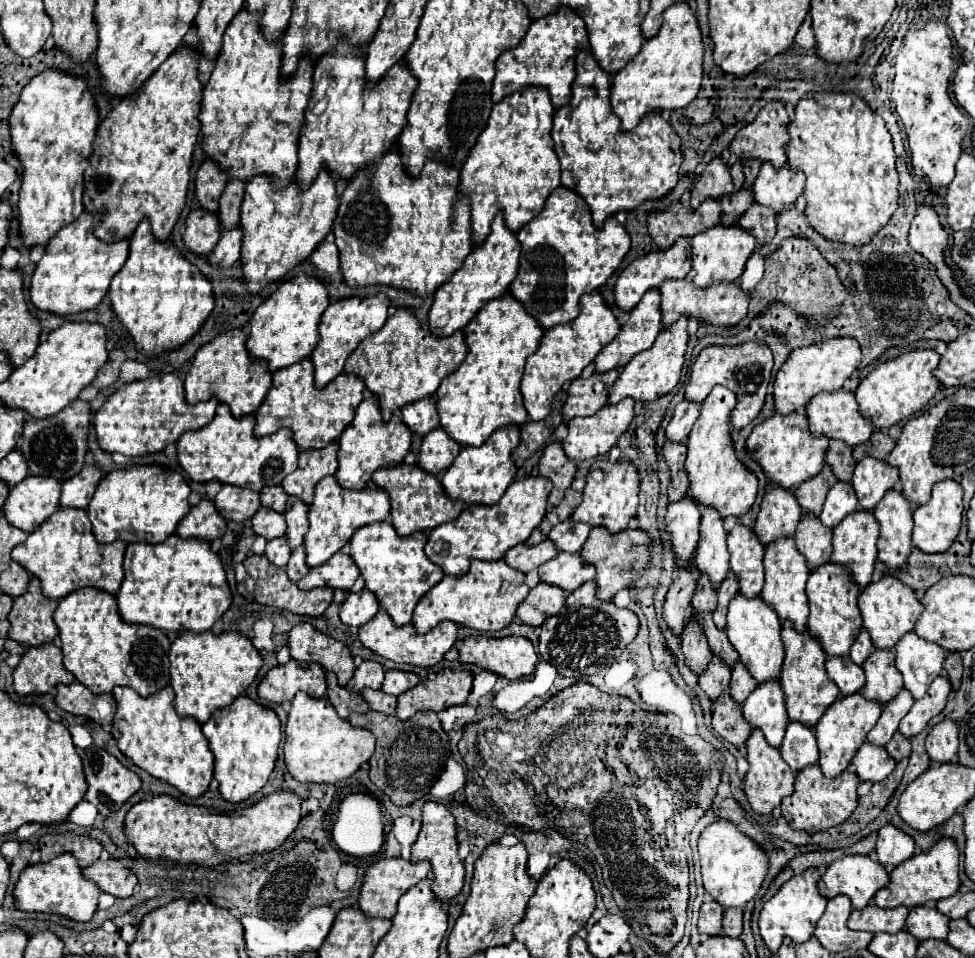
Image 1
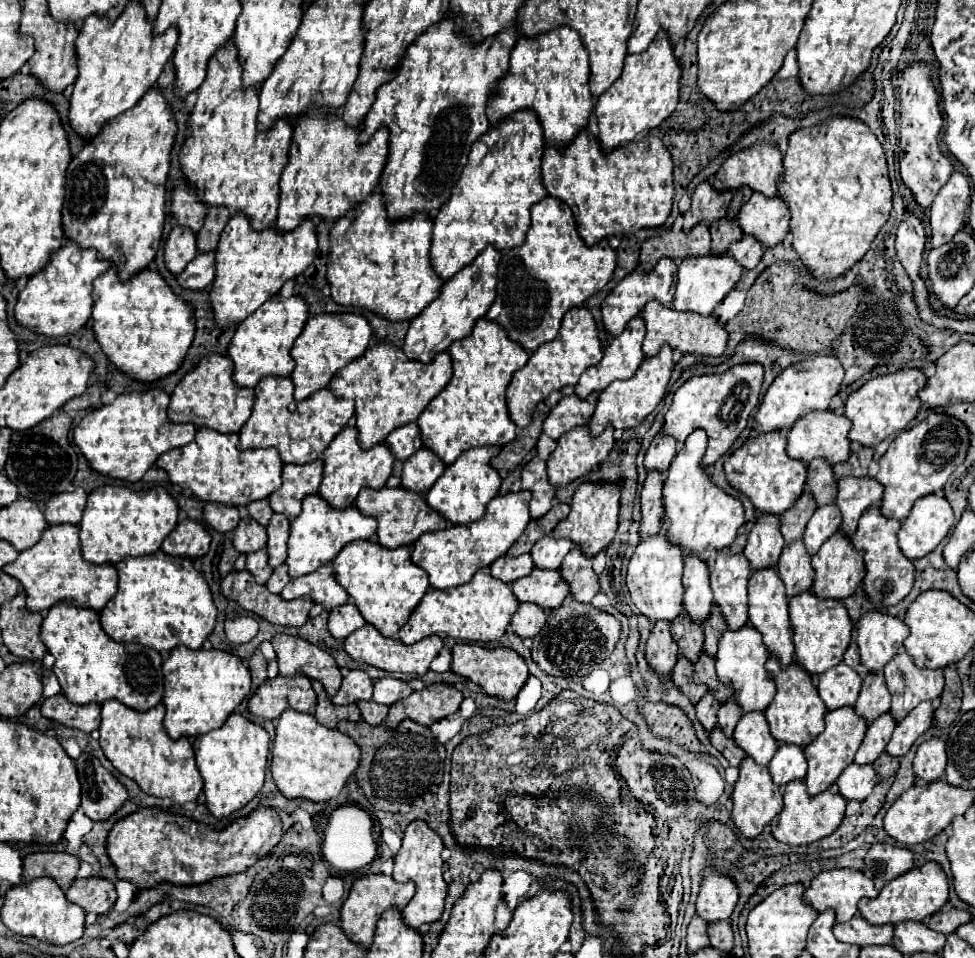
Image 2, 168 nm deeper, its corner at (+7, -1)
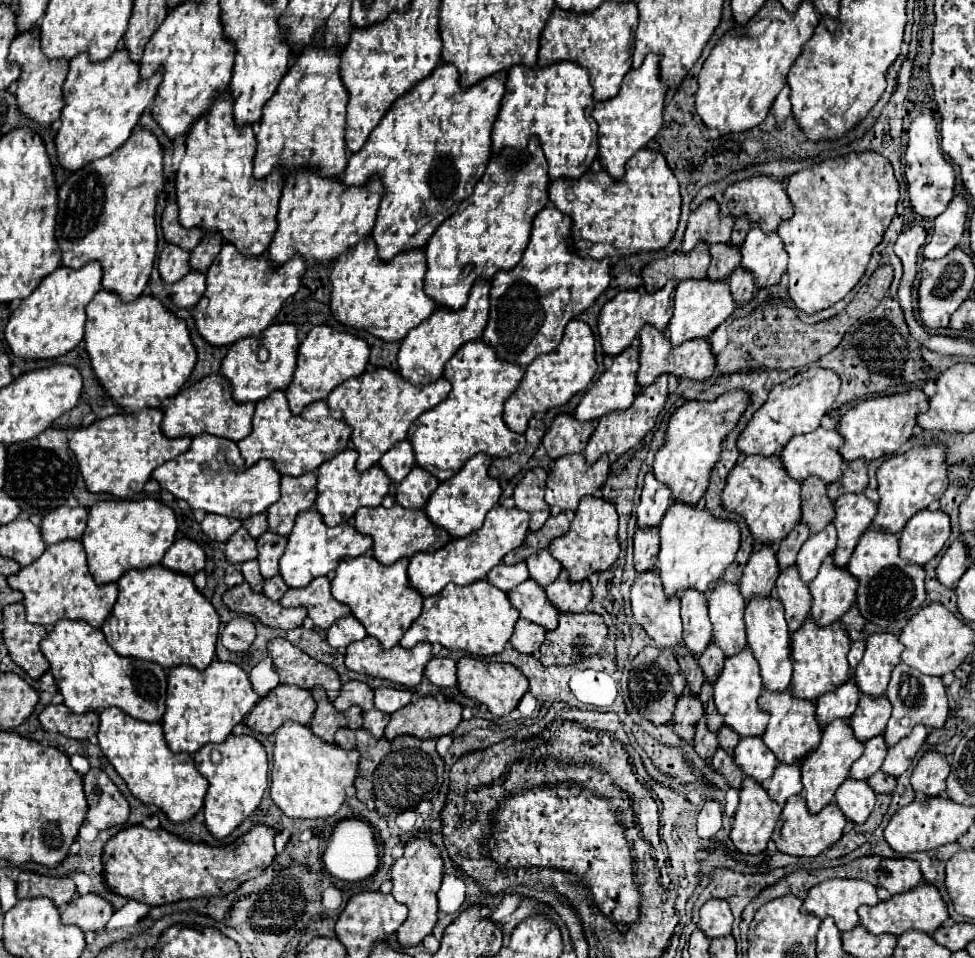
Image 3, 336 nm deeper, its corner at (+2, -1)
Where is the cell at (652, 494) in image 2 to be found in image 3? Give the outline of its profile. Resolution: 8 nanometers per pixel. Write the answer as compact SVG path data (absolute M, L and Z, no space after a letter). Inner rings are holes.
M635 531L635 571L653 571L659 555L659 531Z

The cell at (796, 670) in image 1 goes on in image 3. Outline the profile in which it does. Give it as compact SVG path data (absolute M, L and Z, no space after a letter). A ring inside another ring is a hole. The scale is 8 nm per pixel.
M763 691L757 703L761 711L771 715L767 731L763 735L763 743L769 747L769 751L773 751L779 763L799 763L817 749L821 741L821 727L815 719L815 703L801 703L801 699L793 699L789 691L781 691L777 695Z

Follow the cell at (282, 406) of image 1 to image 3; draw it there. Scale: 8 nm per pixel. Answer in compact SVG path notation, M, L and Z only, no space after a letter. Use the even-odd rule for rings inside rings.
M273 391L273 395L255 403L253 431L249 437L237 443L237 447L241 451L241 457L245 459L245 467L251 467L261 459L269 459L277 467L277 473L299 477L315 471L321 463L333 459L339 451L349 447L349 435L349 427L345 427L341 419L333 419L329 415L325 401L311 403L309 407L305 407L303 415L295 417L287 407L285 393Z

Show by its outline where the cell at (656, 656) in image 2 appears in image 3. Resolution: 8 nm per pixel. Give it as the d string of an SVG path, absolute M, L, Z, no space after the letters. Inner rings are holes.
M645 647L631 661L629 699L637 709L637 713L641 713L653 725L663 725L671 721L675 703L683 695L683 689L685 689L685 677L679 675L677 655L673 651L657 651L657 647Z

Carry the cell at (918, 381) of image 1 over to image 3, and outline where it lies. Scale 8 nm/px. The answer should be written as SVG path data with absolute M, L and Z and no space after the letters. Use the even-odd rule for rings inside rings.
M911 389L907 393L899 393L891 397L873 397L857 403L841 417L837 427L837 431L845 439L845 443L839 447L843 461L847 463L855 459L873 461L897 453L897 449L911 439L913 427L917 423L917 415L923 411L927 411L927 397L919 389Z

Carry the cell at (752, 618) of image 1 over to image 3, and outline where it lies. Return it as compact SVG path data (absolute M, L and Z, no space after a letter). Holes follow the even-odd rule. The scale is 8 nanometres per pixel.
M743 649L733 659L727 659L717 683L713 685L713 701L717 713L723 715L723 725L733 729L739 737L761 737L769 723L769 715L761 713L757 707L761 691L761 675L757 675L757 663L753 663L753 655L749 655L749 649Z

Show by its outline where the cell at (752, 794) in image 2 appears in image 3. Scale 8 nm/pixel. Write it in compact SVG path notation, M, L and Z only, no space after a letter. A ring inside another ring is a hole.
M743 779L739 793L741 801L733 815L729 837L735 849L745 855L763 853L783 807L773 803L767 791L759 783L753 783L753 779Z

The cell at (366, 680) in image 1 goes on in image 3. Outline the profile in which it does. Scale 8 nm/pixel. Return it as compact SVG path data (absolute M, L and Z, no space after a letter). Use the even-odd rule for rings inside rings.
M347 681L341 687L341 695L333 701L333 705L337 711L347 711L353 705L361 707L363 711L369 711L373 709L373 691L361 681Z

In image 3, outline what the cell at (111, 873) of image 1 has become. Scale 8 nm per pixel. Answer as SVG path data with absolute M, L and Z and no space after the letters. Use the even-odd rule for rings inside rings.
M87 893L83 897L73 899L61 909L61 923L63 925L77 925L83 933L87 931L101 931L105 929L107 921L113 915L113 907L109 901L101 899L95 893Z

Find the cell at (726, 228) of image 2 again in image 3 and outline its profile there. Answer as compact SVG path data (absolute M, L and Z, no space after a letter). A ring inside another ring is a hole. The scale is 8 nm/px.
M717 243L711 249L711 265L709 265L709 279L711 281L725 281L729 275L739 267L741 253L739 247L729 245L729 243Z

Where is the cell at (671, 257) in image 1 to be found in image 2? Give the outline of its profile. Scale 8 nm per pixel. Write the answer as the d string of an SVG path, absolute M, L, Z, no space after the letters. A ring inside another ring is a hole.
M664 257L656 263L656 267L652 271L642 271L642 273L632 271L630 275L626 275L602 303L602 319L604 319L606 329L612 335L620 335L620 331L624 331L626 323L644 309L648 299L658 299L660 303L670 305L670 301L674 299L674 291L676 291L676 267L678 267L678 263L674 259Z

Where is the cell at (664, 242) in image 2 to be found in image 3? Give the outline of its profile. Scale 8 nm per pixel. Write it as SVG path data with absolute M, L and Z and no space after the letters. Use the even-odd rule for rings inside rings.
M699 243L689 255L671 253L657 263L649 263L643 269L643 281L647 293L659 291L667 281L687 281L687 279L705 279L707 267L711 263L709 247Z

